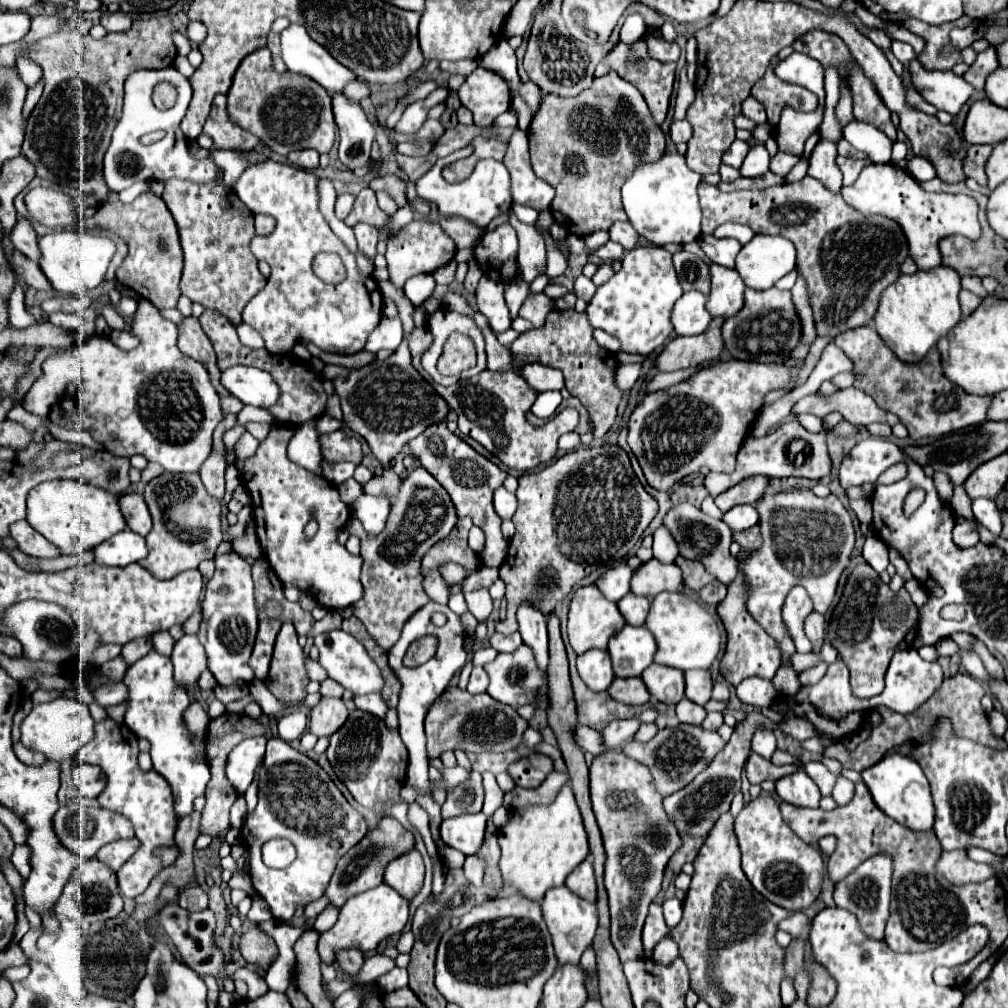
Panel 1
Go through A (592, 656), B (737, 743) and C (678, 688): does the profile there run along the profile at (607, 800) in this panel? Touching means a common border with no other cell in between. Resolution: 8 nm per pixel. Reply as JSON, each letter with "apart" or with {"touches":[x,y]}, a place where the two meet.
{"A":"apart","B":{"touches":[674,827]},"C":"apart"}

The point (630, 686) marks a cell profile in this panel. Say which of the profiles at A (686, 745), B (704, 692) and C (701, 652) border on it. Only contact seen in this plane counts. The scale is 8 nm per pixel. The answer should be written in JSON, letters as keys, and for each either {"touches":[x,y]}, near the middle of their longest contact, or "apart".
{"A":"apart","B":"apart","C":"apart"}

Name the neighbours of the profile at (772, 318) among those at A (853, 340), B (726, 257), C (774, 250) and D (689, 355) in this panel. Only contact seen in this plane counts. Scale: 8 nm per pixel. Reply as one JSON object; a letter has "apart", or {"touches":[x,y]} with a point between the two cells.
{"A":"apart","B":"apart","C":{"touches":[759,290]},"D":{"touches":[722,336]}}

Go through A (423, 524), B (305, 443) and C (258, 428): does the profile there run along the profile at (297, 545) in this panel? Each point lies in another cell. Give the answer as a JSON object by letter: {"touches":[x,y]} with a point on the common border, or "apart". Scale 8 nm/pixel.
{"A":{"touches":[360,581]},"B":{"touches":[297,463]},"C":{"touches":[267,435]}}

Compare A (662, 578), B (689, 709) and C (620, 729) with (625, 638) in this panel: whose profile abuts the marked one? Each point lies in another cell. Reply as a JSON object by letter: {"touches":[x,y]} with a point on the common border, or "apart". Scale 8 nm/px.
{"A":"apart","B":"apart","C":"apart"}

